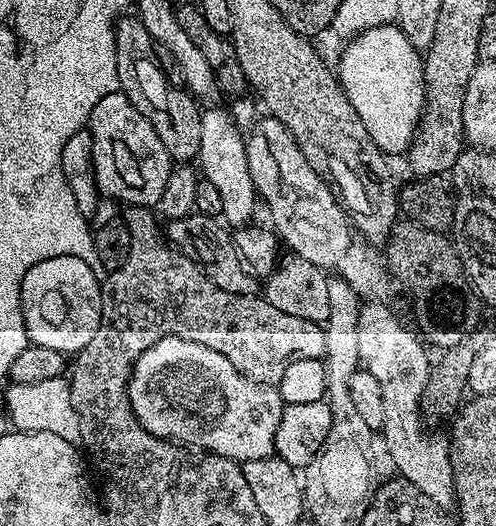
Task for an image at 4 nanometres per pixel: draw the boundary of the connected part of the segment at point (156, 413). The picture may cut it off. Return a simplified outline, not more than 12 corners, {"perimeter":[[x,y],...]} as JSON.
{"perimeter":[[165,336],[127,383],[158,439],[275,455],[285,406],[209,345]]}

